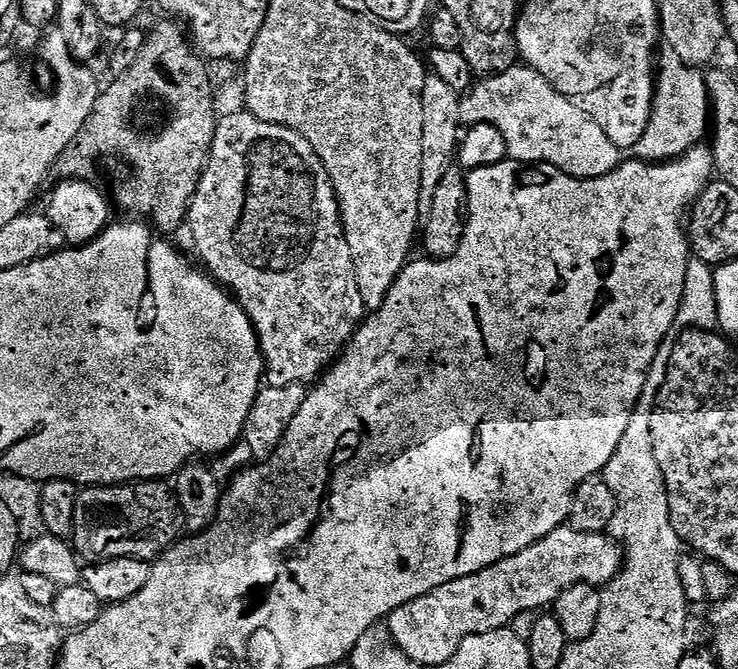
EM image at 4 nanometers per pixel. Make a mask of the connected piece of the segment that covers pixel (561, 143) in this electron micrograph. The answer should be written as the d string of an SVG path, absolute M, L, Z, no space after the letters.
M517 66L497 76L481 79L461 99L460 118L468 126L489 123L490 126L497 127L506 140L508 156L521 164L549 164L579 180L610 174L619 164L624 163L625 153L620 153L619 146L608 137L607 130L594 117L587 116L576 104L579 103L575 99L562 95L533 68Z

